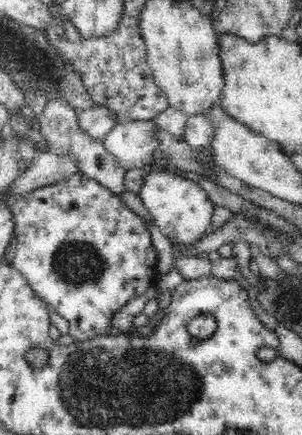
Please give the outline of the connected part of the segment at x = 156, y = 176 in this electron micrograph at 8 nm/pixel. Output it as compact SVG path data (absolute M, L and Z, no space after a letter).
M152 170L145 176L145 186L139 190L143 206L153 216L154 223L172 243L192 244L205 238L213 226L215 203L198 182L184 179L168 170Z

